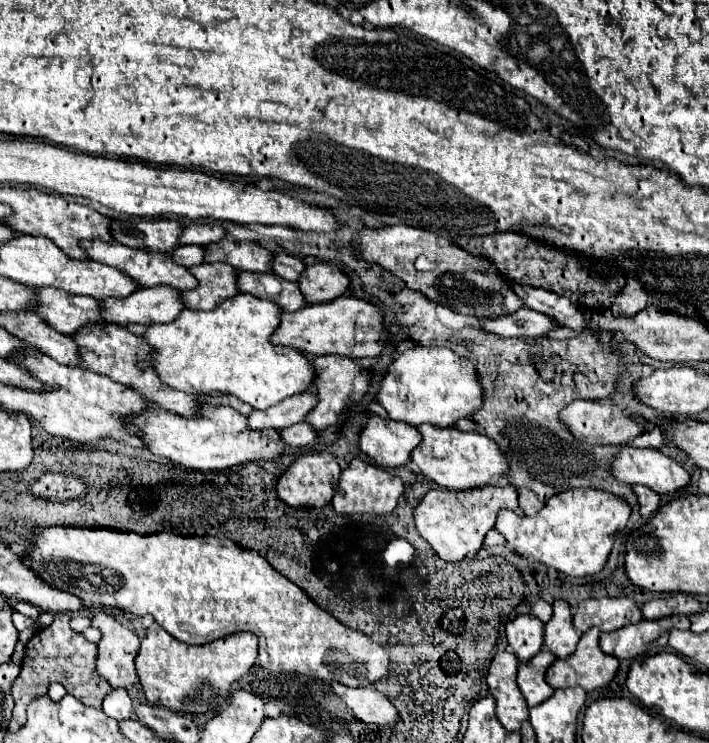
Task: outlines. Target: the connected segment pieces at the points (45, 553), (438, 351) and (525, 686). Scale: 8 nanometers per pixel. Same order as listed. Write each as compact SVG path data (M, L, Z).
M38 526L34 528L22 562L52 588L78 596L84 608L112 606L136 616L152 614L166 632L186 644L206 644L232 632L252 632L259 640L258 663L271 674L299 673L344 686L370 686L388 670L388 652L380 644L358 630L342 626L332 614L316 606L304 590L278 574L266 558L240 548L232 540L218 540L212 536L182 538L168 532L138 536L136 532L106 528Z
M414 346L400 354L384 372L376 392L378 404L388 412L390 420L420 426L424 422L446 428L458 418L472 416L482 406L482 386L474 364L460 358L450 348Z
M542 650L532 660L520 662L520 666L518 666L518 688L520 688L522 696L526 698L528 708L542 704L542 700L546 700L554 694L554 688L548 686L544 680L544 674L554 660L556 660L556 656L552 652Z

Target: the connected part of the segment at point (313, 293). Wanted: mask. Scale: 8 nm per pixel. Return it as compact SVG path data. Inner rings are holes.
M320 262L304 268L298 278L298 286L308 304L322 304L342 296L348 290L350 280L340 268Z

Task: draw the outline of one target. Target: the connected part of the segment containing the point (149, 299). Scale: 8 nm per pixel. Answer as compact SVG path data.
M138 288L126 298L110 298L102 302L106 322L126 324L162 324L172 322L184 310L174 288Z

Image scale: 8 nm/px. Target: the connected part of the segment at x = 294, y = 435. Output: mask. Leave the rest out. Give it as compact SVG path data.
M306 422L292 424L290 428L280 430L280 436L282 436L282 442L286 446L308 446L308 444L314 444L314 440L316 440L316 432Z

